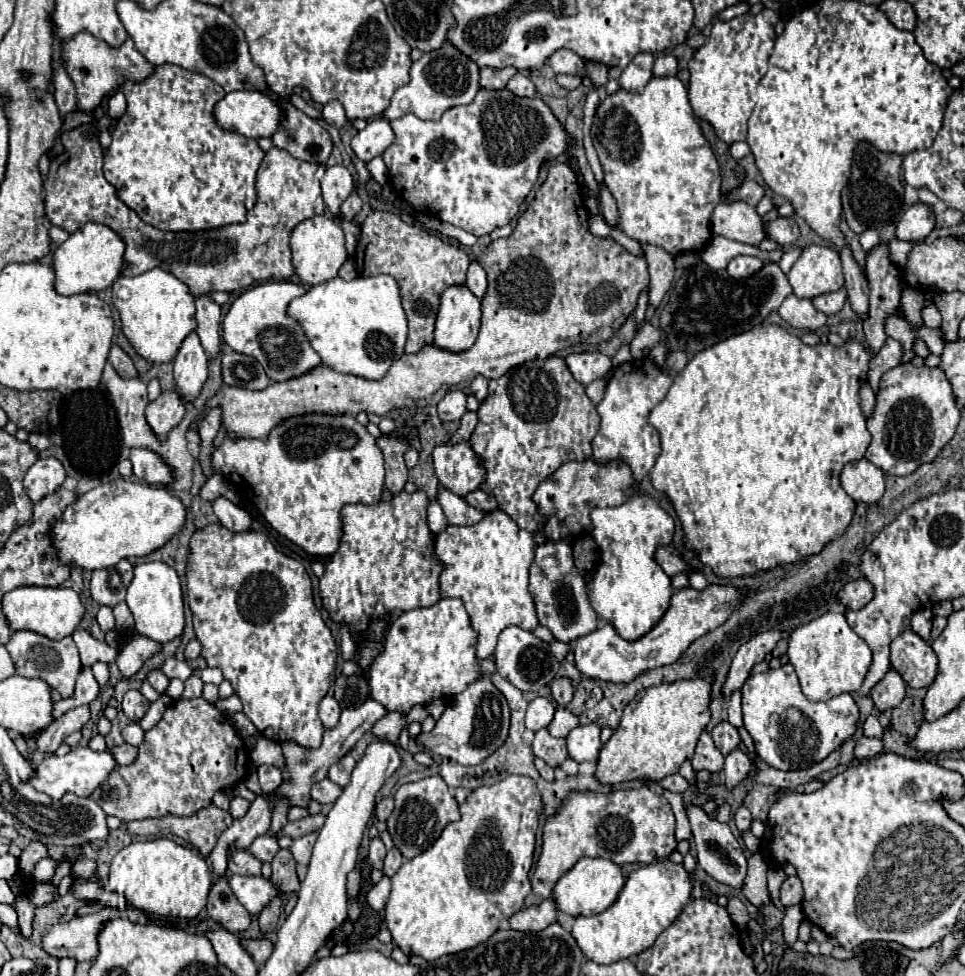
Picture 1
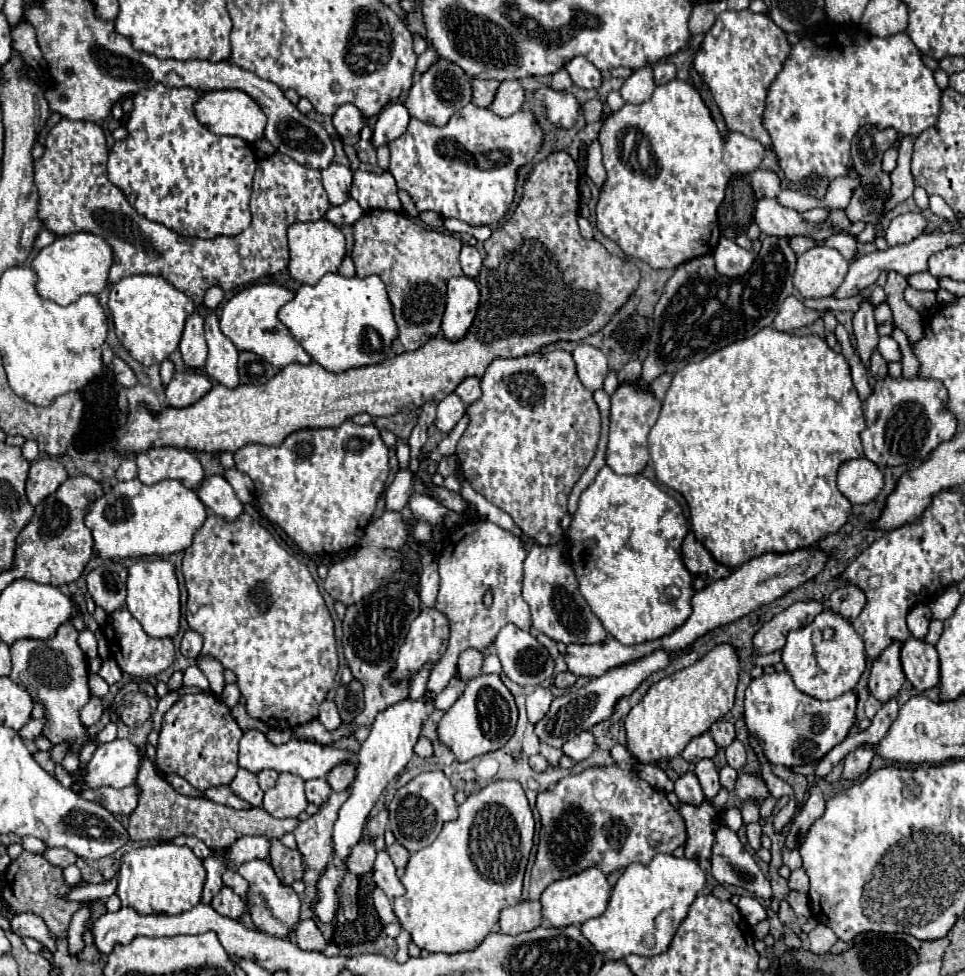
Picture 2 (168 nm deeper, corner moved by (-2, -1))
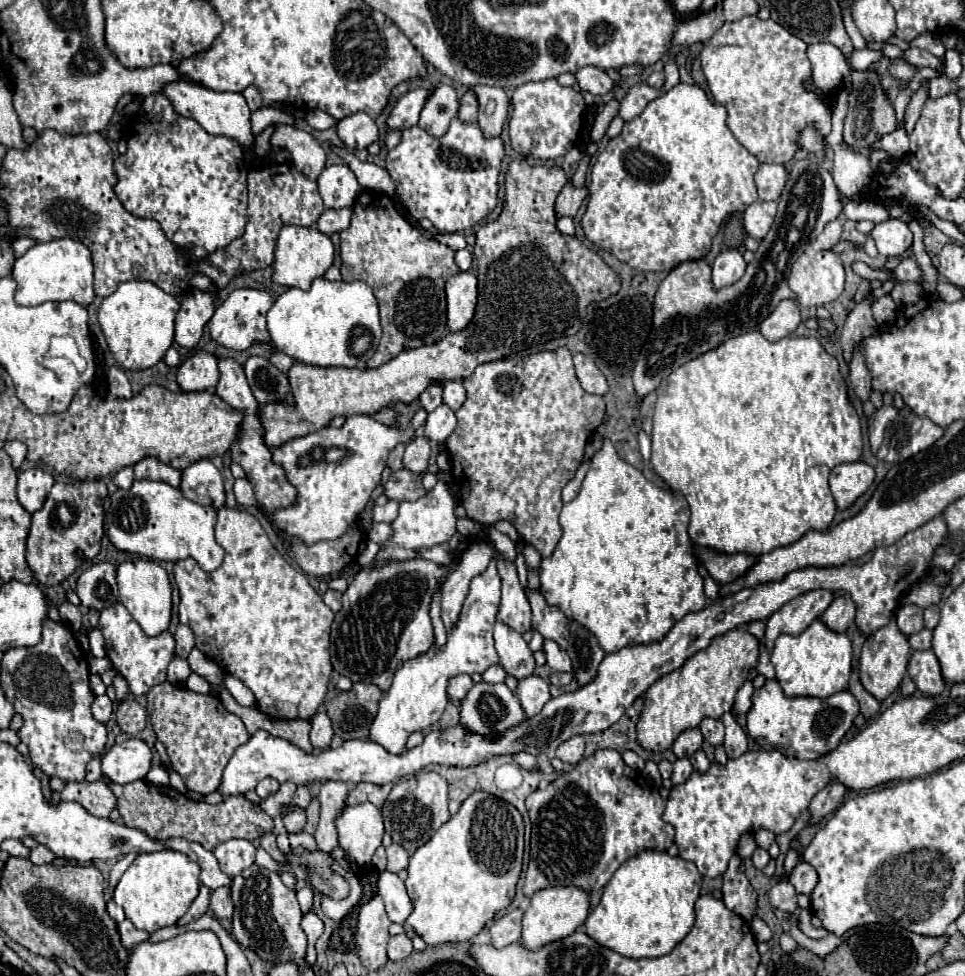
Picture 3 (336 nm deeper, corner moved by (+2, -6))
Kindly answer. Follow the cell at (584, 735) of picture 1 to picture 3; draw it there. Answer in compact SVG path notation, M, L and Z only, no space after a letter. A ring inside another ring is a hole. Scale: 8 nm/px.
M573 736L567 742L559 744L555 756L565 764L577 764L585 758L585 740L583 736Z

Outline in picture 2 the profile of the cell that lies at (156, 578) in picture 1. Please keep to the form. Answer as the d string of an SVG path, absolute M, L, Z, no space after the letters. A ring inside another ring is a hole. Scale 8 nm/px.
M141 559L129 567L127 577L127 609L143 625L149 637L175 637L179 631L179 587L175 577L175 567L165 559Z

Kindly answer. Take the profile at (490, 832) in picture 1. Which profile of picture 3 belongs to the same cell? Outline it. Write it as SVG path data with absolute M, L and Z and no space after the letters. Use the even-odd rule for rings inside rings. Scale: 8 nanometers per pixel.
M483 790L473 792L473 794L461 804L459 812L453 814L453 816L449 818L449 822L445 822L445 824L433 834L433 838L431 838L427 844L423 844L421 848L417 848L415 854L409 858L405 888L407 888L407 894L409 894L411 902L413 902L413 912L409 914L407 924L413 926L413 930L425 940L427 946L441 946L441 944L453 944L453 942L467 942L467 940L471 940L473 936L477 936L477 934L485 928L485 924L487 924L499 910L505 910L505 908L513 902L515 884L517 884L519 874L521 874L521 862L523 862L523 818L521 818L521 812L519 812L515 806L511 806L509 802L505 802L505 800L497 798L497 796L491 796L491 794L483 792Z

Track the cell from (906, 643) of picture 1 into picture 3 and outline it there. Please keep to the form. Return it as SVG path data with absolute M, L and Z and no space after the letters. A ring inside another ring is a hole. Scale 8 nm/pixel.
M933 650L913 652L913 656L909 658L907 674L915 682L915 686L927 696L937 696L945 688L945 680L941 676L941 668Z

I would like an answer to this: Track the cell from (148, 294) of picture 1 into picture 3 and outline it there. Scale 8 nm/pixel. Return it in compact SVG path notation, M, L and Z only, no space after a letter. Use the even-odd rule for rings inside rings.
M123 282L99 308L99 326L105 332L105 340L115 360L127 370L145 370L161 362L173 344L179 308L179 302L153 282Z

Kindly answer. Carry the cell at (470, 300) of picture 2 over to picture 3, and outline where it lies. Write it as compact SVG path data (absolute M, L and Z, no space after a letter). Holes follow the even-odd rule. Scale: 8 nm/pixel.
M459 272L445 284L447 292L447 328L449 332L463 330L475 312L477 278L473 272Z

